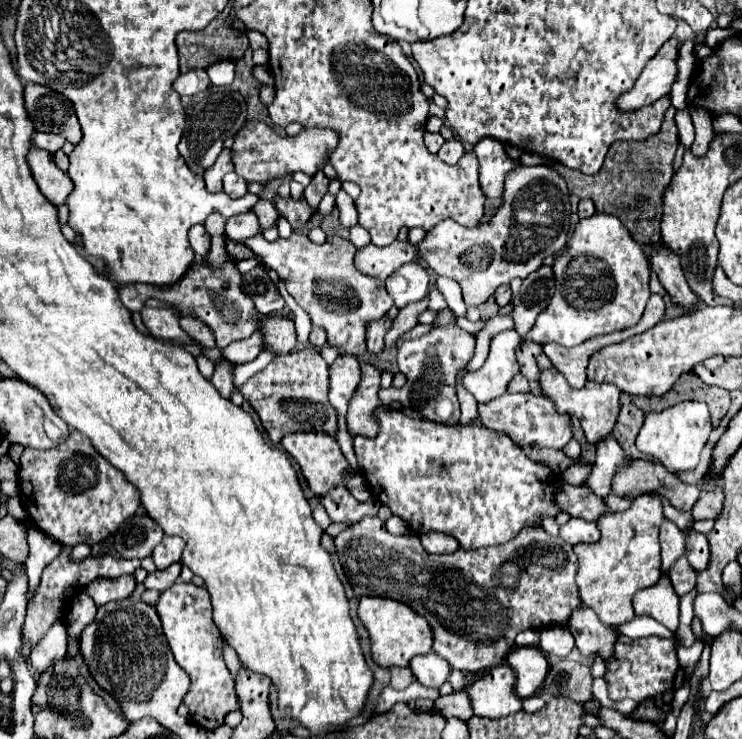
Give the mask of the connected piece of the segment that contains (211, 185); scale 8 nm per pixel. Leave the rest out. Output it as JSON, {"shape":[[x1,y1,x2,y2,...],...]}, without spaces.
{"shape":[[223,148,217,162,205,172,205,182,207,182,207,190,209,192,221,192,221,178,233,170,233,162,231,162,231,150]]}

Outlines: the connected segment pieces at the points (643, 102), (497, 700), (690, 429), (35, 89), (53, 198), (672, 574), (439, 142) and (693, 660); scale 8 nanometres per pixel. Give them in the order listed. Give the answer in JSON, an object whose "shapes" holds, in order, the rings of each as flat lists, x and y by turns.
{"shapes":[[[675,38,667,40,655,58,645,66,635,86,617,100,621,110,637,110,653,104,655,100,667,96,677,78,677,58,679,58,679,42]],[[507,664,487,670,487,674,461,690,467,692,477,716,503,718,521,710,521,698,515,692,515,672]],[[681,402,671,408,665,408,661,412,649,412,645,414,643,428,639,430,637,436,637,448,645,454,651,456,653,460,661,462,667,470,671,472,681,472,681,470,693,470,699,464,699,454,711,434,711,418,705,402]],[[25,86,25,108,39,132,61,134,65,140,77,144,81,140,81,126,75,116,73,104,59,92,39,86]],[[33,146,29,152,29,164,43,196,55,206,65,204,73,190,73,182,67,172,57,168,57,164,53,162,53,154]],[[681,556,681,558,675,560,675,564,667,570,667,576,671,578,673,588,675,588,675,592,679,596,685,596,697,584,697,572,689,566,689,562,687,562,685,556]],[[425,132,425,146,429,148,429,152,433,152,433,154,437,154,439,152,439,148,443,146,443,136,439,134,439,132]],[[696,637,694,644,685,648,680,644,676,644,677,658,680,666,695,666,700,659,704,644,702,640]]]}

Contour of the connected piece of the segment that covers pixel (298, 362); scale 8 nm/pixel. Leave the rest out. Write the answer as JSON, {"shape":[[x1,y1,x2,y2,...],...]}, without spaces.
{"shape":[[313,346,301,348,297,352,289,352,285,356,277,356,273,362,269,362,265,366,265,370,257,372,255,376,251,376,243,386,234,386,233,382,233,362,215,362,215,372,211,376,213,386,219,390,221,396,230,396,235,390,239,390,245,400,255,408,255,412,261,418,263,428,267,430,269,438,273,444,279,444,281,438,285,434,291,432,327,432,327,434,335,434,337,432,337,412,335,408,331,408,331,402,327,400,327,362,321,358,319,350]]}

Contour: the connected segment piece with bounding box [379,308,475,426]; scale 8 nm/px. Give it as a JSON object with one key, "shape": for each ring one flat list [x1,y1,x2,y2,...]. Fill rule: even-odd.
{"shape":[[451,308,439,310,435,320,435,328,423,334,417,340,403,342,399,346,399,368,407,376,407,384,403,388,381,388,379,400,381,402,403,402,405,408,419,410,427,420,443,422,443,424,459,424,459,400,455,392,455,374,463,368,475,350,475,336,465,332,457,326,457,316]]}

